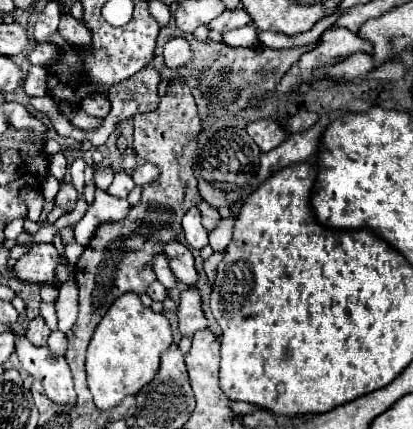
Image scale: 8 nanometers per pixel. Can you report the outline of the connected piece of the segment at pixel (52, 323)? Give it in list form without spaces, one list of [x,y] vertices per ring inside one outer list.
[[[42,302],[40,304],[40,315],[44,318],[47,326],[51,331],[55,331],[58,329],[58,320],[54,304],[47,304]]]

